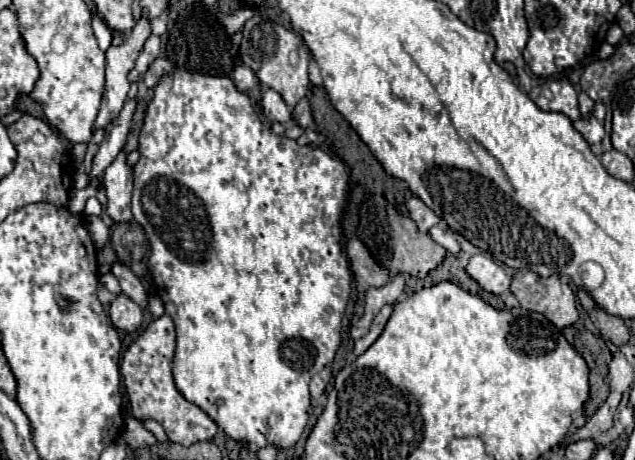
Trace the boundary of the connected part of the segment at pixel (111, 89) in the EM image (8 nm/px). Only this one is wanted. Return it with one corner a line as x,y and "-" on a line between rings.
141,19
135,29
131,31
131,35
125,39
123,45
119,47
111,47
105,55
107,55
107,83
105,83
105,91
103,91
103,101
101,101
101,109
99,115
95,119
95,129
105,129
121,111
121,107
127,101
127,93
129,93
129,81
127,81
127,73
133,69
135,65
135,57
139,55
145,39
151,35
151,27
147,19

